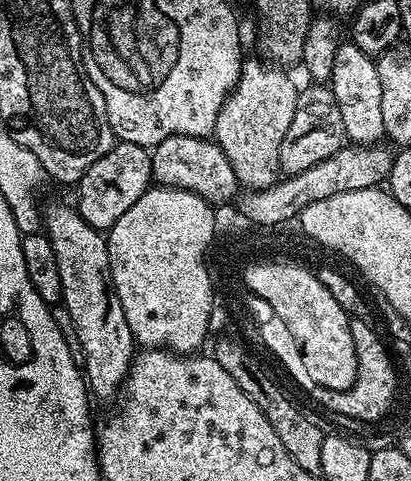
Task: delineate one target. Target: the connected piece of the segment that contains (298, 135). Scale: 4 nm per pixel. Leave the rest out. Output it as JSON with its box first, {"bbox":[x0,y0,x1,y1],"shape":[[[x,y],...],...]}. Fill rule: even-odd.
{"bbox":[280,84,344,175],"shape":[[[310,84],[298,96],[296,116],[288,124],[288,133],[284,135],[284,144],[280,144],[280,167],[287,175],[304,172],[322,160],[328,160],[344,144],[344,119],[340,117],[340,108],[336,96],[329,85]]]}

